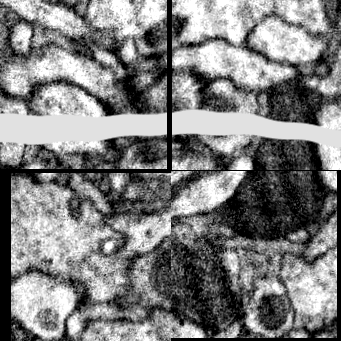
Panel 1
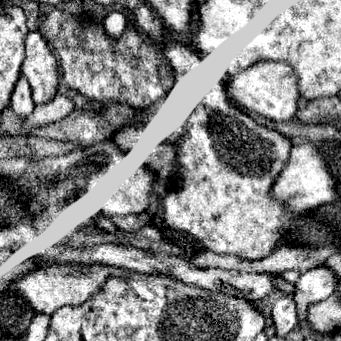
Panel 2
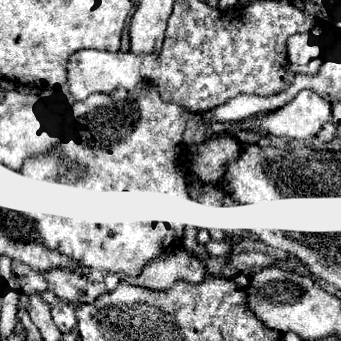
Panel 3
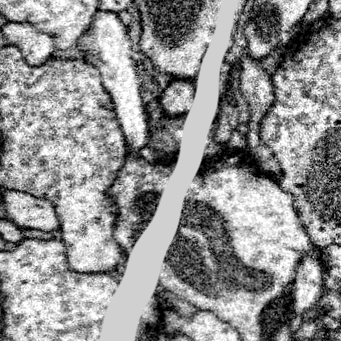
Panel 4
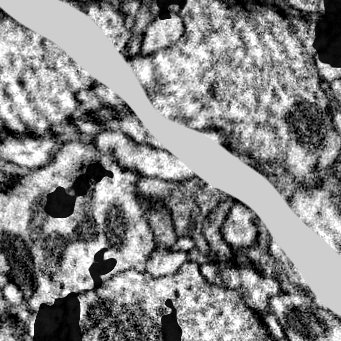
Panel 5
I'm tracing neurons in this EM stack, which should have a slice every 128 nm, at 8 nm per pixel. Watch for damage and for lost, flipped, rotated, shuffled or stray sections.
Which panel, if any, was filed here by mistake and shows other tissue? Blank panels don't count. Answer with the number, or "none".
none

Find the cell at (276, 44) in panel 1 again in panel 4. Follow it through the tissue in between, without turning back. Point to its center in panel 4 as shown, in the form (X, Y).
(59, 140)

